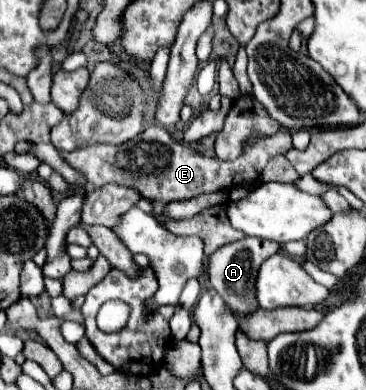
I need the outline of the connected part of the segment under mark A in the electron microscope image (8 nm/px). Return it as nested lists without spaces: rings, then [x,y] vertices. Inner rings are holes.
[[[244,237],[236,243],[228,243],[228,245],[220,247],[216,253],[210,255],[210,263],[208,263],[210,283],[232,311],[236,311],[238,315],[246,315],[246,313],[250,313],[258,307],[256,291],[254,291],[258,267],[264,259],[272,257],[278,251],[280,251],[278,243],[264,241],[264,239],[258,239],[258,237]]]

